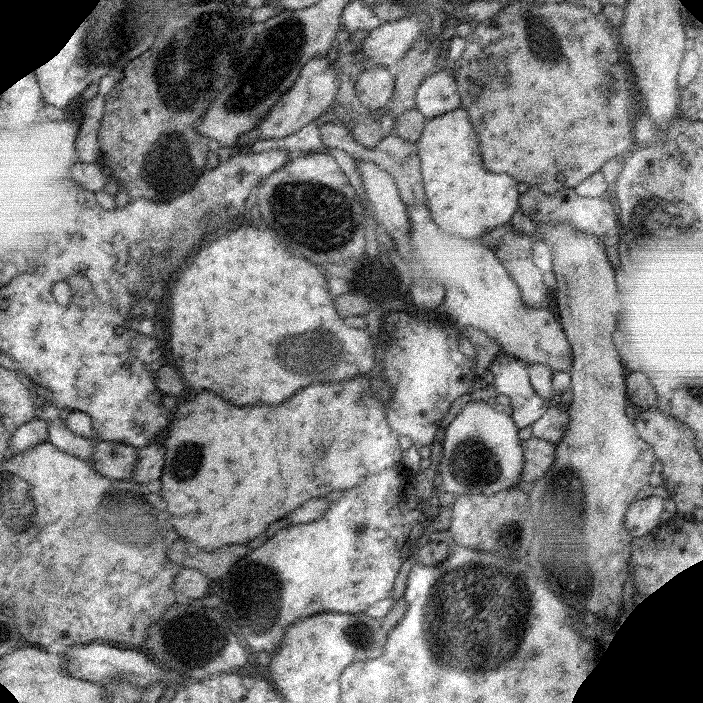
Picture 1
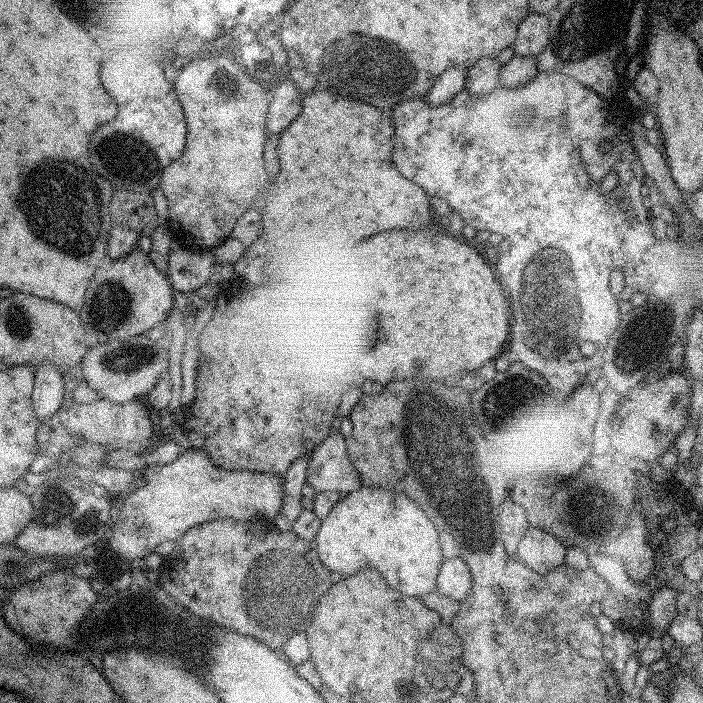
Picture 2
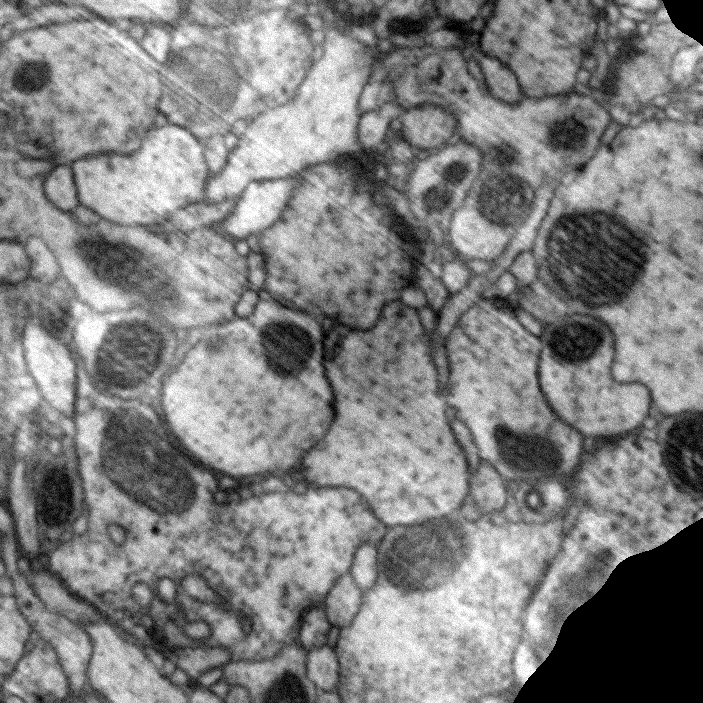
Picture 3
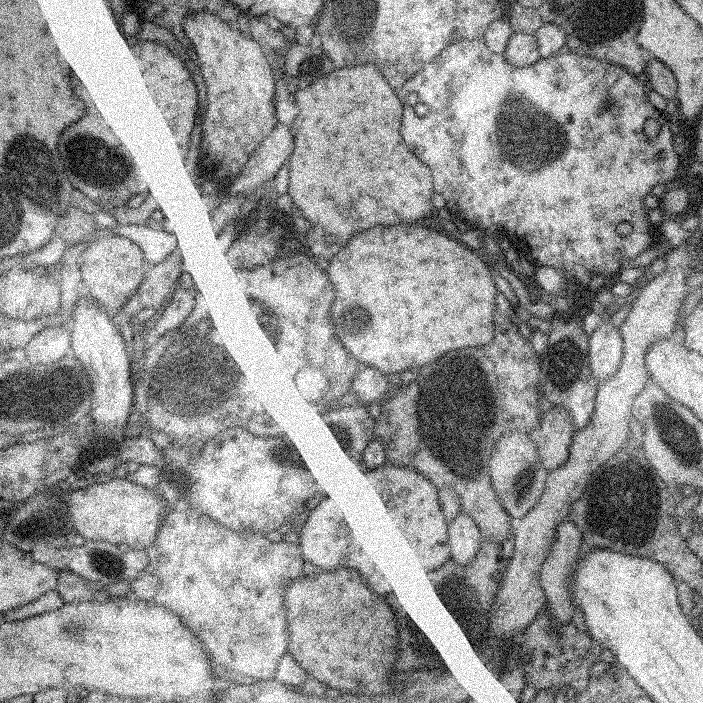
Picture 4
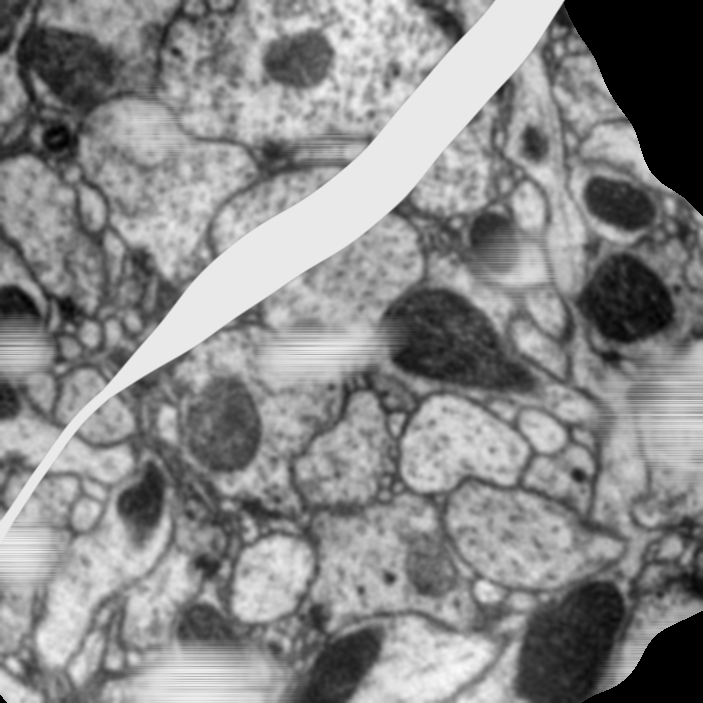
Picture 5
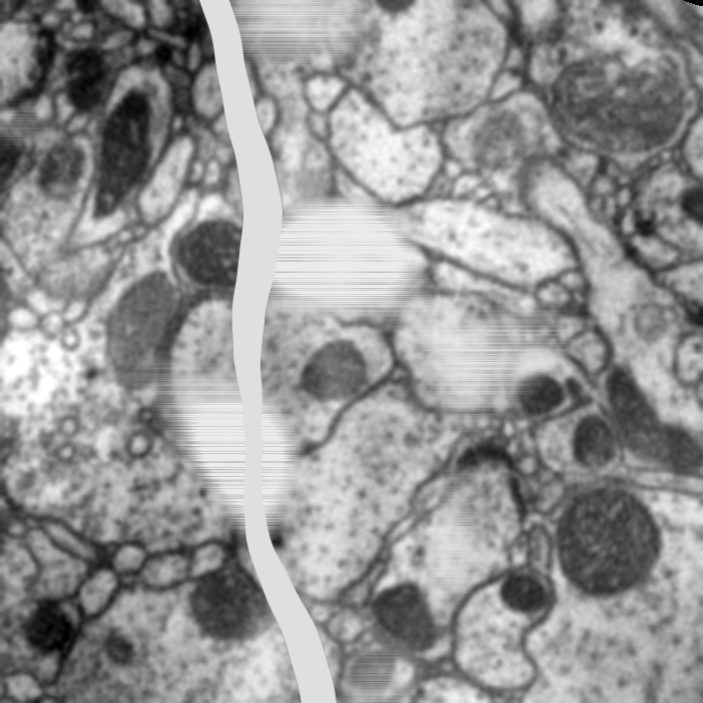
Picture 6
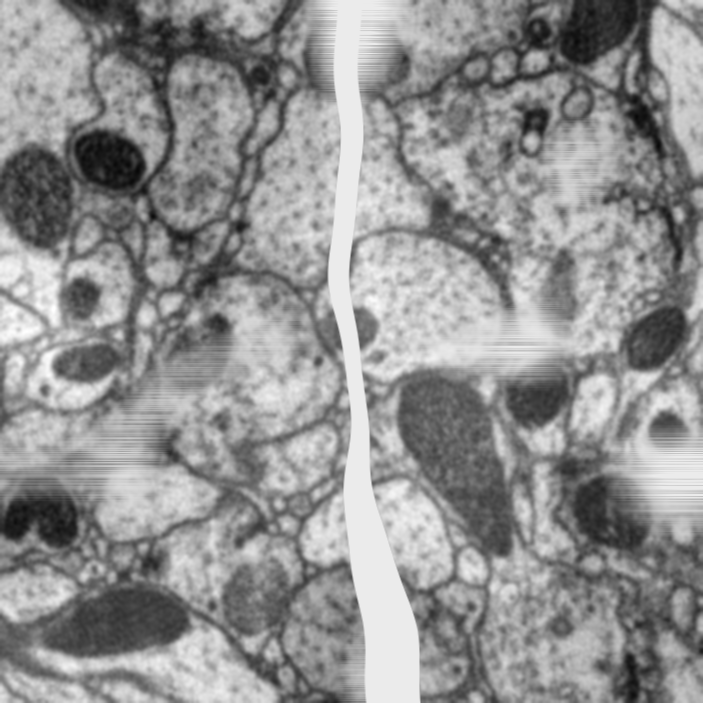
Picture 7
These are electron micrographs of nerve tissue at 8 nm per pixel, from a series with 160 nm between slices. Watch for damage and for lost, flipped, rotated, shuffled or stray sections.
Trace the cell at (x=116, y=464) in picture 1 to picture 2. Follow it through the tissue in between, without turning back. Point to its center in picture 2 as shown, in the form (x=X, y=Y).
(x=484, y=76)

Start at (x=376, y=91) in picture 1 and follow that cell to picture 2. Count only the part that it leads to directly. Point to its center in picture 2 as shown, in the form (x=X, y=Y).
(x=513, y=523)

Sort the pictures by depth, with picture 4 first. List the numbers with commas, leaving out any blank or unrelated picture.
4, 5, 7, 2, 3, 6, 1

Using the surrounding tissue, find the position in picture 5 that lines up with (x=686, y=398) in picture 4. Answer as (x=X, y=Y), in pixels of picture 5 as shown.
(x=607, y=167)

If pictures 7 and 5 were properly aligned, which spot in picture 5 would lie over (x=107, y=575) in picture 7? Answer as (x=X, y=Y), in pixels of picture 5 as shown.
(x=294, y=657)

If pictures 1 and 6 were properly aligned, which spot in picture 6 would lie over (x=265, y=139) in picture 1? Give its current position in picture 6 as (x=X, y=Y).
(x=161, y=209)

